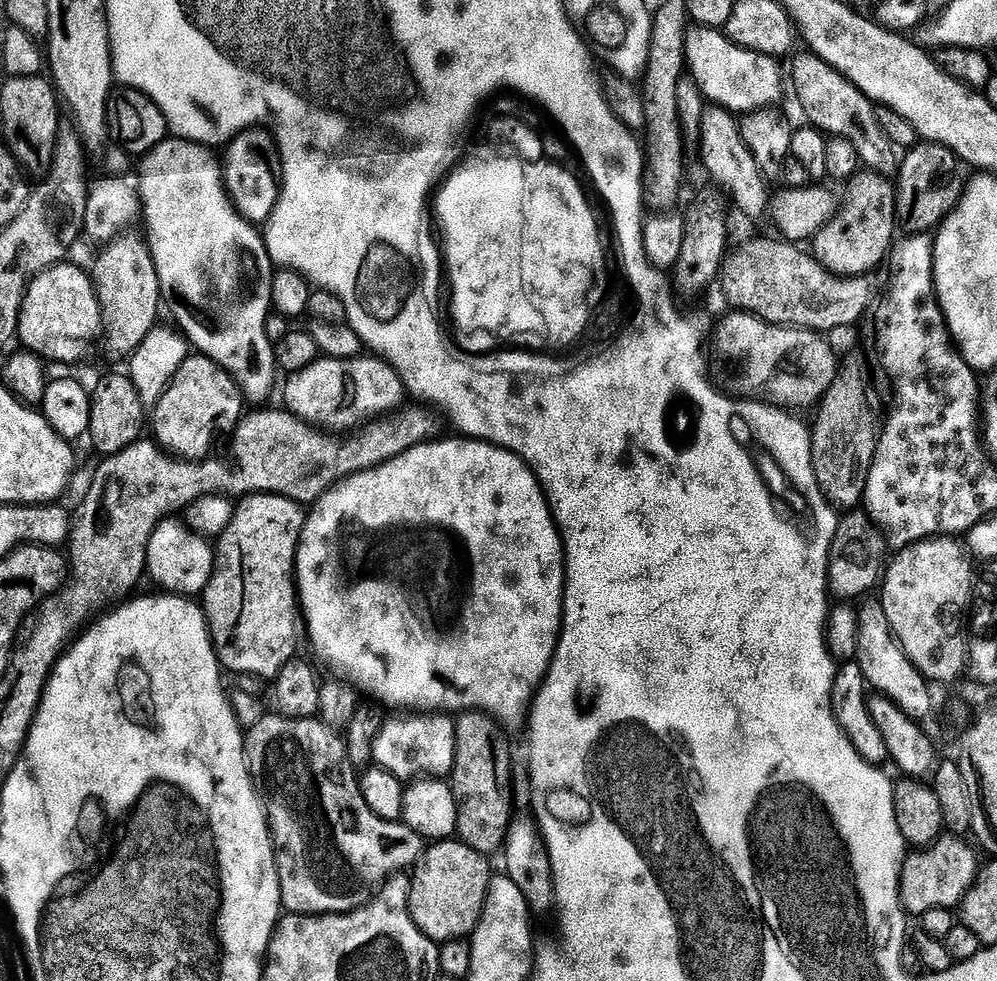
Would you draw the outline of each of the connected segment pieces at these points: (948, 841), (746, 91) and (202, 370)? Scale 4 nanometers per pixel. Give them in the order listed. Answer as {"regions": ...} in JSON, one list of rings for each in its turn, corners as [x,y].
{"regions":[[[[944,834],[927,850],[917,851],[912,854],[916,856],[909,855],[905,859],[900,870],[900,901],[904,903],[904,911],[909,917],[918,918],[926,910],[934,910],[935,908],[955,909],[963,901],[965,894],[971,890],[978,871],[977,849],[975,847],[972,849],[966,841],[968,840],[959,835]]],[[[689,27],[684,38],[684,54],[689,64],[691,76],[697,80],[705,101],[713,105],[728,109],[733,114],[745,114],[760,109],[771,109],[779,105],[780,95],[784,92],[784,76],[775,59],[763,56],[760,52],[751,52],[734,41],[729,40],[718,28]]],[[[192,354],[184,360],[174,374],[168,387],[150,412],[150,428],[156,431],[155,443],[182,458],[204,458],[209,455],[216,432],[231,433],[246,412],[244,393],[236,385],[236,379],[222,366],[215,364],[209,356]]]]}

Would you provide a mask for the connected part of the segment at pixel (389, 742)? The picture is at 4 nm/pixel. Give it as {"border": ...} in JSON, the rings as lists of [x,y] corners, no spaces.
{"border":[[[396,714],[393,716],[396,716],[393,720],[388,718],[383,721],[380,732],[373,742],[371,759],[374,761],[375,767],[385,768],[387,772],[398,777],[401,782],[412,782],[417,778],[451,777],[456,757],[455,719],[448,714]]]}

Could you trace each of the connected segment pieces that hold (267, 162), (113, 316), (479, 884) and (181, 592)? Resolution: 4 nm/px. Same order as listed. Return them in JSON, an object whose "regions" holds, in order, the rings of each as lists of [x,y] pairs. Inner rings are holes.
{"regions":[[[[245,130],[233,137],[228,153],[222,156],[222,177],[224,187],[231,197],[237,212],[245,220],[260,226],[272,217],[276,199],[280,196],[281,181],[274,165],[278,153],[273,137],[257,130]]],[[[143,235],[120,236],[107,241],[104,253],[90,268],[96,297],[100,299],[102,326],[108,332],[108,344],[116,352],[132,354],[151,331],[158,326],[156,320],[162,312],[162,293],[158,274],[152,261],[152,252]]],[[[456,838],[433,843],[424,852],[410,876],[412,889],[408,909],[413,922],[426,938],[434,942],[463,940],[476,931],[494,875],[488,860],[485,853],[461,844]]],[[[166,518],[154,530],[154,534],[148,543],[148,566],[146,572],[150,580],[152,576],[153,582],[160,587],[157,589],[173,596],[196,598],[203,593],[204,587],[210,582],[212,571],[216,569],[216,553],[208,536],[193,530],[185,521],[184,525],[182,521],[176,519],[180,518]]]]}

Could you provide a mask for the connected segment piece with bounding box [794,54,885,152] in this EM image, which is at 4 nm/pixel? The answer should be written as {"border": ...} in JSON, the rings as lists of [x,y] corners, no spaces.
{"border":[[[805,54],[796,60],[794,68],[796,92],[800,95],[800,104],[808,115],[807,123],[815,126],[829,137],[841,136],[854,142],[858,152],[884,152],[885,132],[879,124],[877,105],[849,82],[843,74],[836,72],[825,60]]]}

